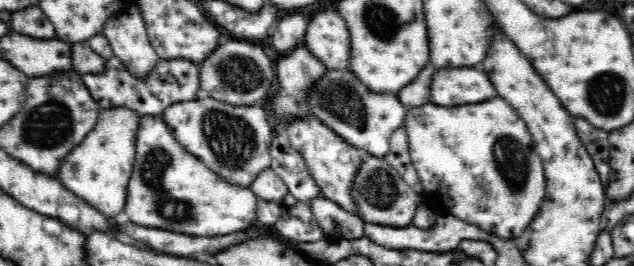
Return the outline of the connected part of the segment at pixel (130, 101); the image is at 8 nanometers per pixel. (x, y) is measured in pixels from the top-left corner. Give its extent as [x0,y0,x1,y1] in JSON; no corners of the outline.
[80,56,201,116]

